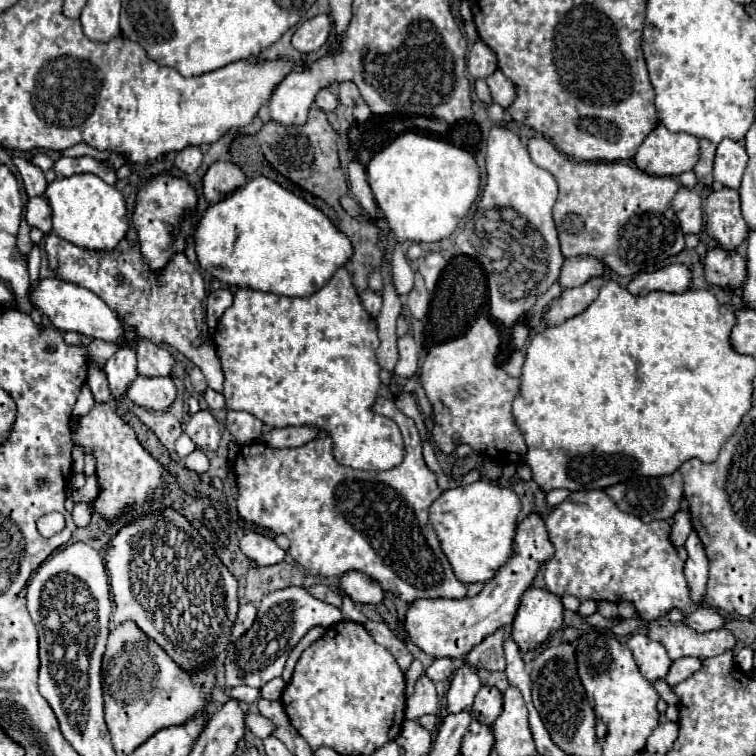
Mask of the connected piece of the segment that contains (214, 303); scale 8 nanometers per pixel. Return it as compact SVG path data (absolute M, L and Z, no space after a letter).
M218 289L208 295L206 317L208 317L210 329L216 329L222 313L224 313L224 309L228 309L228 305L232 305L232 291L230 289Z

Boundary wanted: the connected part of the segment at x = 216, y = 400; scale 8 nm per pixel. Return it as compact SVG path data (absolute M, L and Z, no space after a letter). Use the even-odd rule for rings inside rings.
M206 389L204 399L206 399L206 403L208 403L210 409L224 409L224 395L222 393L216 393L212 389Z

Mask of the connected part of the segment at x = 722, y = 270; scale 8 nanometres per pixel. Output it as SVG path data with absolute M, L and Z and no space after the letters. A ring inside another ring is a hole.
M720 247L710 249L704 259L704 279L712 287L720 289L742 289L748 271L746 271L746 259L740 257L736 251L728 253Z

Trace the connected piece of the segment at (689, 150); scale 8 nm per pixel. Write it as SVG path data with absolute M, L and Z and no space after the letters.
M658 125L638 147L634 163L650 175L678 177L692 171L698 161L698 139L688 133L670 133Z

